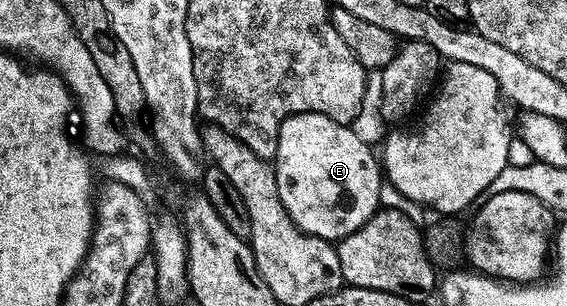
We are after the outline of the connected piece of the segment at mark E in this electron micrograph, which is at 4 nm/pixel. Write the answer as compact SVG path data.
M295 114L282 123L274 159L278 196L299 230L336 244L341 238L362 228L362 224L366 224L366 220L381 209L382 166L377 155L376 158L372 155L372 148L356 135L351 125L335 122L325 114Z

